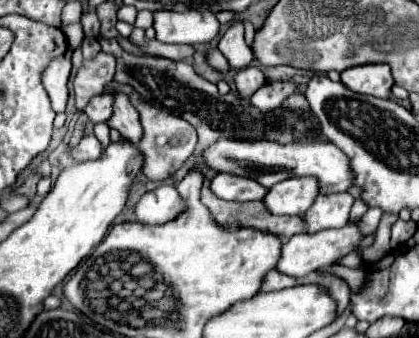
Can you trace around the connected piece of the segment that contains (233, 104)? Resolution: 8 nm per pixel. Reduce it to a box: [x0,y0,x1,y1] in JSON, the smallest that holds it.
[100,38,324,154]

